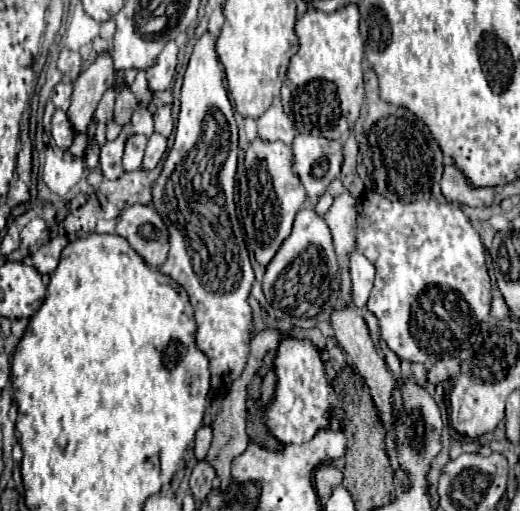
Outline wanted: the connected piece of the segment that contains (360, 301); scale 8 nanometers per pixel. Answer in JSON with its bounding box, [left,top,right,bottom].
[350,254,374,310]

